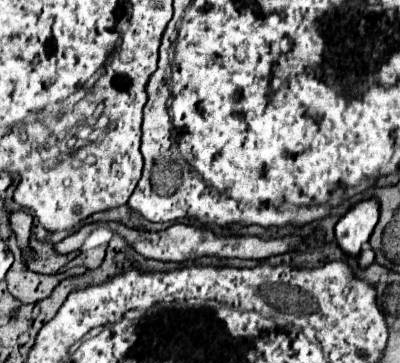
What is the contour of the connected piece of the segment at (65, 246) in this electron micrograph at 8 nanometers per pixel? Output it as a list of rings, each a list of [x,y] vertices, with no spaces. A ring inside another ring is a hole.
[[[86,224],[86,226],[82,226],[82,228],[80,228],[76,234],[72,234],[72,236],[68,236],[68,238],[64,238],[62,242],[58,242],[58,244],[54,246],[54,250],[56,250],[56,252],[60,252],[60,254],[78,252],[78,250],[82,248],[84,240],[90,236],[92,228],[94,228],[94,224]]]

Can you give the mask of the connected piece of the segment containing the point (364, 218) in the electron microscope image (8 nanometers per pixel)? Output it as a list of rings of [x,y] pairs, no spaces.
[[[364,200],[352,206],[336,224],[336,242],[344,250],[344,254],[357,256],[362,252],[362,244],[366,244],[374,232],[378,222],[378,202]]]

